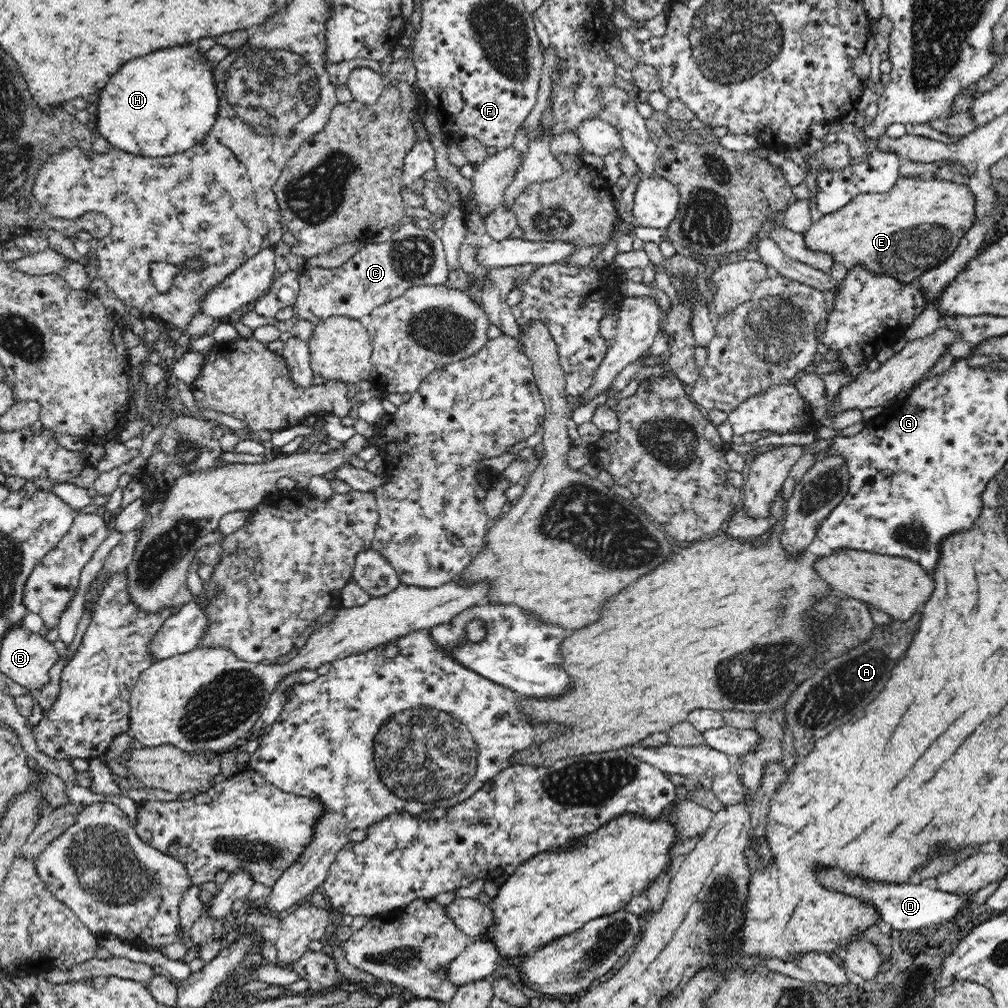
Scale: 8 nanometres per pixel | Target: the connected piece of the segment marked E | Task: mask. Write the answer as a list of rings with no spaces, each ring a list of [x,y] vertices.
[[[899,178],[892,188],[882,193],[861,193],[840,210],[826,214],[803,232],[804,243],[812,251],[832,255],[834,262],[852,270],[856,263],[878,276],[886,274],[902,284],[910,284],[942,264],[956,250],[960,240],[976,220],[975,197],[970,187],[939,178]]]

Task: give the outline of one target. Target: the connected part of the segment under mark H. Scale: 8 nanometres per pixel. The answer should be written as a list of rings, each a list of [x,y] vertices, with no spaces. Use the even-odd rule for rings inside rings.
[[[186,46],[136,58],[120,68],[100,92],[93,131],[114,149],[147,158],[176,155],[206,138],[219,113],[213,62]]]

